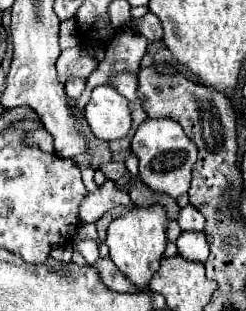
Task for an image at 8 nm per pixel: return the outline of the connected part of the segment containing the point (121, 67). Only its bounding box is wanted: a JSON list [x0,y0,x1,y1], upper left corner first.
[75,29,148,113]

